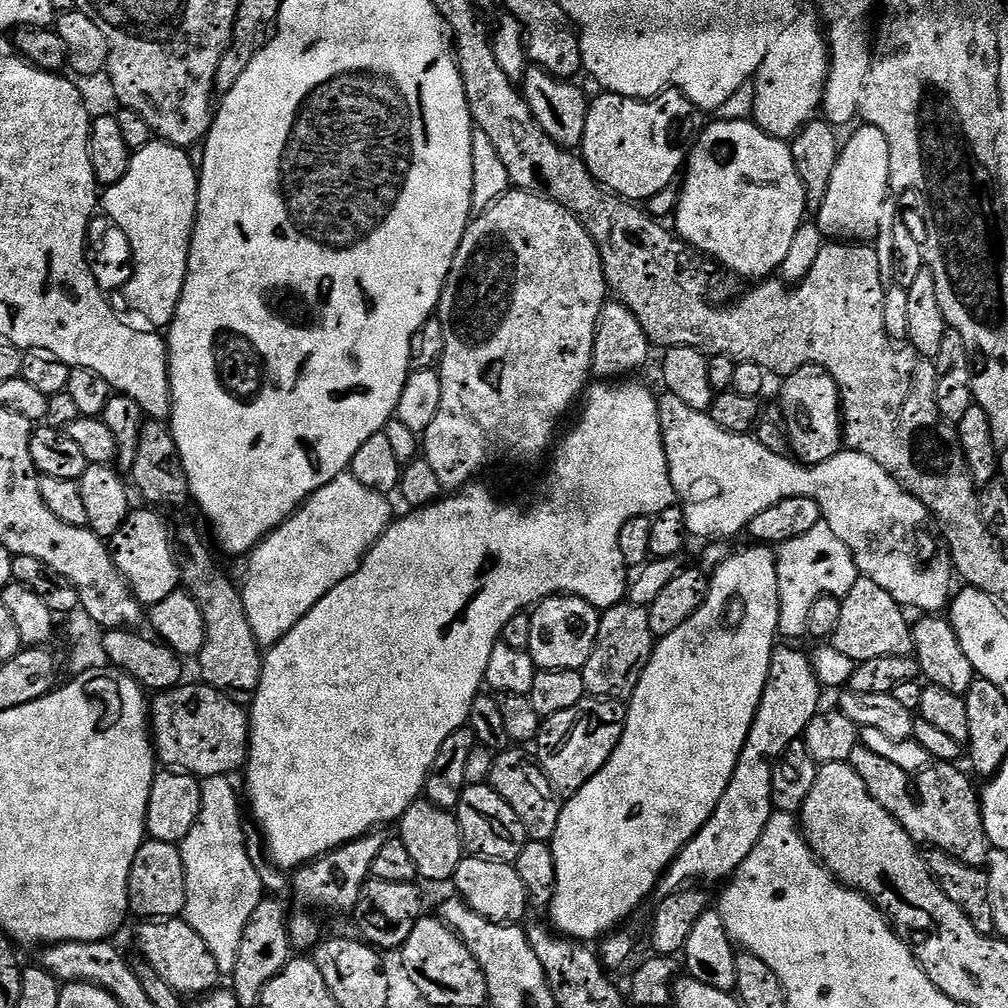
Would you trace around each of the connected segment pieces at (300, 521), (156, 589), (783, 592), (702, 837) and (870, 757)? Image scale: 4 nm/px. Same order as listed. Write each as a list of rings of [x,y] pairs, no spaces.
[[[351,471],[343,472],[334,482],[326,482],[322,490],[315,492],[305,500],[288,520],[279,524],[268,536],[264,537],[247,557],[248,573],[242,580],[242,595],[246,606],[246,618],[250,618],[250,630],[254,630],[254,638],[262,646],[277,644],[282,637],[290,634],[338,582],[350,578],[354,570],[364,563],[364,557],[376,543],[388,525],[394,519],[392,504],[387,495],[370,490],[370,486],[362,486]]]
[[[129,511],[126,522],[118,526],[112,535],[110,551],[112,560],[118,566],[122,578],[132,589],[133,596],[145,606],[162,602],[162,598],[170,598],[170,594],[181,587],[180,566],[176,562],[174,536],[168,532],[168,524],[159,516],[159,511]]]
[[[821,523],[814,526],[802,538],[779,545],[775,549],[776,569],[778,570],[778,598],[780,599],[780,630],[783,636],[804,636],[808,630],[810,606],[823,596],[843,598],[850,594],[854,582],[858,579],[856,563],[852,551],[830,530],[830,526]]]
[[[777,647],[772,654],[770,670],[766,678],[766,686],[762,690],[762,698],[758,702],[758,710],[754,714],[754,722],[750,726],[750,734],[746,738],[746,746],[742,746],[742,754],[738,758],[738,766],[734,766],[734,774],[706,826],[685,846],[669,866],[667,872],[660,878],[658,892],[661,897],[671,896],[683,889],[691,880],[721,880],[727,881],[732,873],[737,872],[746,862],[750,850],[758,846],[758,838],[762,838],[762,830],[766,830],[766,822],[770,822],[774,811],[772,795],[770,794],[770,778],[774,778],[776,760],[790,746],[790,742],[801,739],[810,722],[814,718],[820,704],[822,685],[818,682],[816,671],[812,669],[809,653],[799,652],[796,648]]]
[[[857,746],[850,763],[878,806],[891,814],[917,845],[929,844],[929,849],[944,852],[972,868],[983,869],[987,865],[990,845],[983,828],[981,797],[967,771],[964,773],[952,762],[933,762],[921,772],[910,773],[863,746]]]

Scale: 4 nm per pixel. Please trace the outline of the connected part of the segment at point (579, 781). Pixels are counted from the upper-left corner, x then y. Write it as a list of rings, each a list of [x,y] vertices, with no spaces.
[[[585,698],[578,706],[562,710],[562,714],[554,714],[541,723],[534,741],[534,756],[557,796],[573,796],[594,778],[594,774],[598,774],[598,770],[602,770],[602,766],[606,766],[622,738],[627,717],[627,707],[619,700]]]

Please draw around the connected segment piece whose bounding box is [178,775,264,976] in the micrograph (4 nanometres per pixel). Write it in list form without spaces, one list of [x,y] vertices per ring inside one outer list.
[[[212,775],[205,777],[200,783],[202,790],[202,805],[199,807],[198,822],[191,827],[183,842],[178,846],[182,854],[184,873],[186,874],[186,906],[182,918],[196,930],[204,940],[221,975],[228,976],[237,962],[238,944],[242,940],[242,932],[254,907],[264,899],[261,879],[258,878],[257,868],[250,861],[246,830],[242,828],[240,804],[231,779],[228,776]]]

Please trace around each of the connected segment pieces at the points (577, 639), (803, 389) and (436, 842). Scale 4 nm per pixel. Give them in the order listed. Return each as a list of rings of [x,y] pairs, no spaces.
[[[567,594],[548,596],[535,605],[530,612],[530,646],[527,652],[537,669],[581,671],[590,659],[590,650],[594,650],[600,617],[601,613],[593,604]]]
[[[807,364],[783,377],[778,403],[787,420],[788,446],[801,464],[826,462],[842,450],[844,425],[840,410],[840,391],[832,375],[821,364]]]
[[[421,798],[415,800],[401,814],[398,827],[398,839],[402,846],[406,846],[406,851],[416,867],[417,877],[421,881],[429,880],[432,884],[440,884],[443,880],[451,881],[455,877],[458,866],[466,855],[455,811],[440,808]]]

